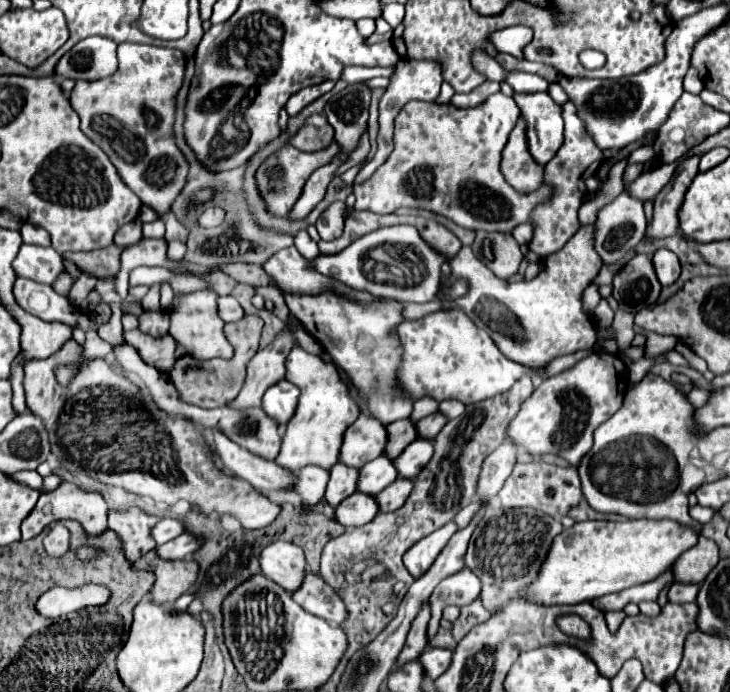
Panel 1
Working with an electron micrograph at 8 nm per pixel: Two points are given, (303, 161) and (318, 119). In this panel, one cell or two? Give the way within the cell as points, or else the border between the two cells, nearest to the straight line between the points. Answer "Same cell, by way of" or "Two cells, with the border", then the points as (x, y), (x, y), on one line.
Two cells, with the border (290, 145), (297, 148), (297, 150), (302, 150), (303, 152), (318, 152), (319, 150), (324, 150), (325, 148), (328, 148), (334, 141)

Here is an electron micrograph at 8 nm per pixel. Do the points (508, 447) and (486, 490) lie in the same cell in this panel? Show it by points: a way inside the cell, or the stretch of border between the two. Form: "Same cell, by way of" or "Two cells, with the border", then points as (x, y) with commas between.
Same cell, by way of (503, 469)

